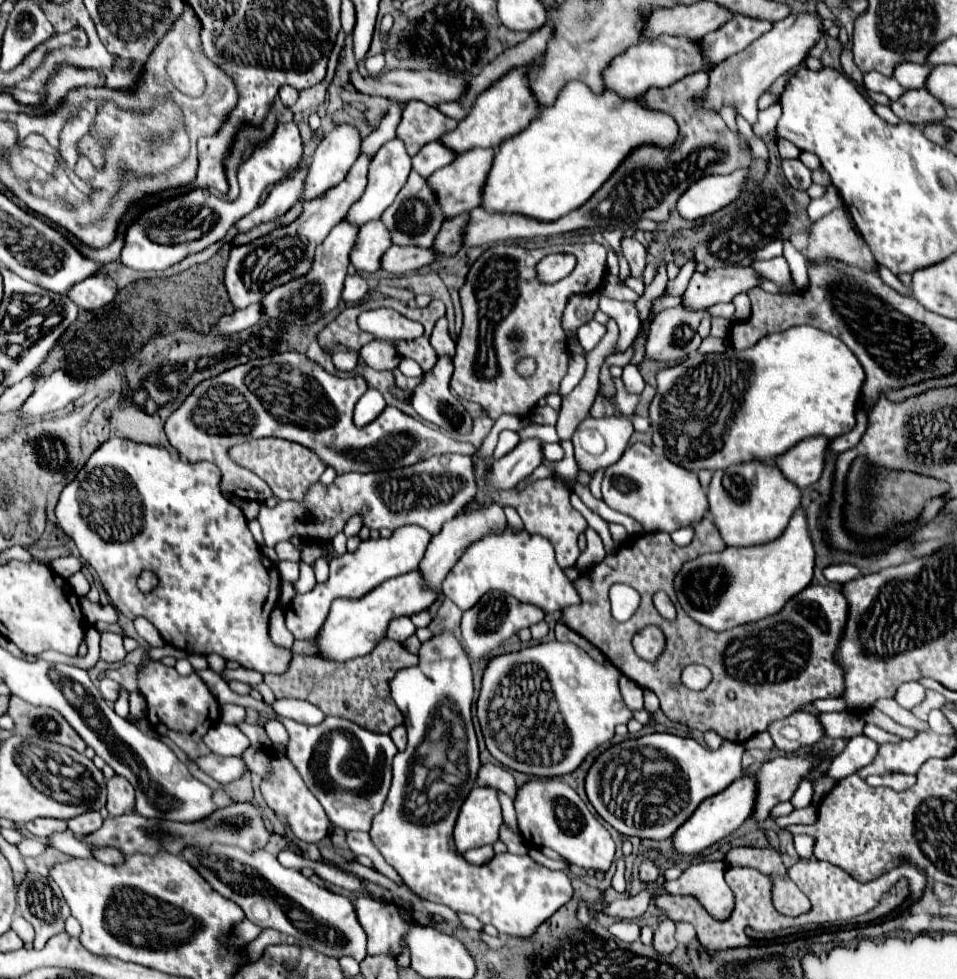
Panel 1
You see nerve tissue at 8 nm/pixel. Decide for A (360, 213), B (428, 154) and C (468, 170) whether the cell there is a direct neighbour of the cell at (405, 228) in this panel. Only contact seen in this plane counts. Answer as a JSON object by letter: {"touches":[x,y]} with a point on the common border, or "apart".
{"A":{"touches":[396,195]},"B":{"touches":[418,173]},"C":{"touches":[437,197]}}

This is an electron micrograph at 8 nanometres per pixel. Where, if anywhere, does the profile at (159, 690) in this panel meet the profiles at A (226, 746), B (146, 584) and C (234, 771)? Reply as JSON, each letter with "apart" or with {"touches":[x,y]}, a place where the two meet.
{"A":{"touches":[205,733]},"B":"apart","C":{"touches":[200,755]}}

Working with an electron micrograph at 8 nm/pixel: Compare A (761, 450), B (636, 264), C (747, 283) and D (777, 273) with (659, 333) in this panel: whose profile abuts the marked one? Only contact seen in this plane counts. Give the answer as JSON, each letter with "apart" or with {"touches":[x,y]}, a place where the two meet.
{"A":{"touches":[688,355]},"B":"apart","C":{"touches":[692,309]},"D":"apart"}

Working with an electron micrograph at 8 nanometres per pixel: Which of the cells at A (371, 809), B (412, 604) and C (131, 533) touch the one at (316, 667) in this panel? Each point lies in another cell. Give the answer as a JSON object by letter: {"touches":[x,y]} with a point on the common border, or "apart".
{"A":{"touches":[357,724]},"B":{"touches":[351,658]},"C":{"touches":[282,671]}}

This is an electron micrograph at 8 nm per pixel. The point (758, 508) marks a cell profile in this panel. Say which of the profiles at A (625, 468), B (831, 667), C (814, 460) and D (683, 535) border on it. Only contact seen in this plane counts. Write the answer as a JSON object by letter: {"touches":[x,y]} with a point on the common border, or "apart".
{"A":{"touches":[707,501]},"B":{"touches":[718,529]},"C":{"touches":[786,477]},"D":"apart"}

